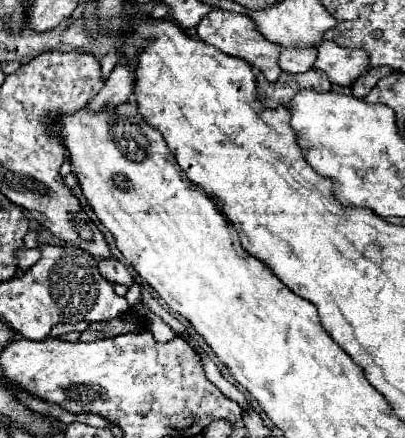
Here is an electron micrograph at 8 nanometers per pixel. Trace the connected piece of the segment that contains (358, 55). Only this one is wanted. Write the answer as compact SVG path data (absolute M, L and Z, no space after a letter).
M324 41L318 49L318 59L314 69L322 69L332 85L352 87L356 79L368 73L370 61L368 53L362 49L346 49L336 45L334 41Z

